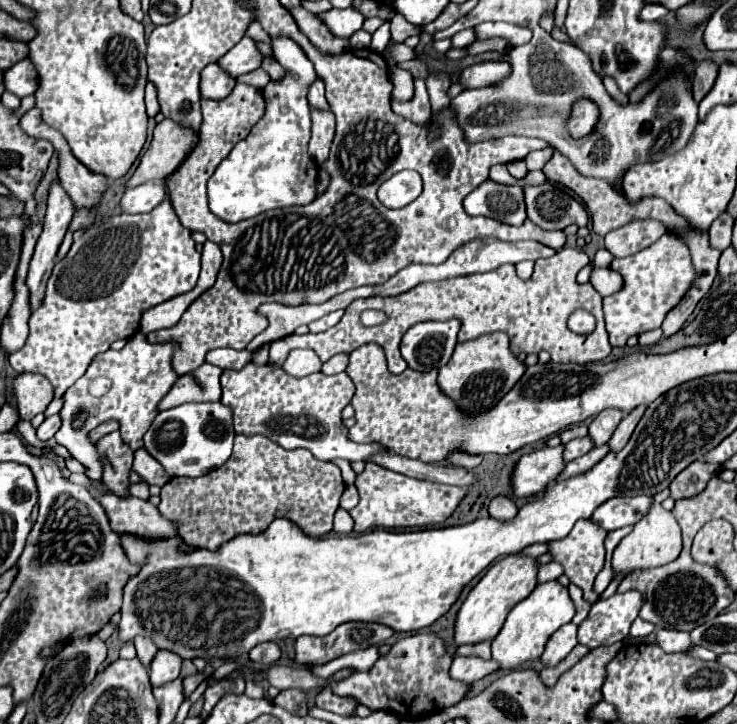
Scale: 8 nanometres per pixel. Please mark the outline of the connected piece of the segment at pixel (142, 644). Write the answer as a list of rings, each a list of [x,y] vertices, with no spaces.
[[[135,639],[135,649],[137,649],[137,659],[141,663],[145,663],[145,667],[151,665],[153,657],[157,655],[157,647],[153,643],[149,643],[149,639]]]

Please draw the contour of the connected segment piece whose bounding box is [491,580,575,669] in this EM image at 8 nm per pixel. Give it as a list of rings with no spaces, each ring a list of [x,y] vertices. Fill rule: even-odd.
[[[557,580],[538,584],[529,597],[519,601],[507,615],[503,629],[491,643],[493,659],[501,665],[501,669],[525,667],[527,663],[541,657],[549,635],[553,631],[557,631],[561,625],[569,623],[573,619],[573,615],[575,615],[575,607],[567,593],[567,587],[559,585]]]

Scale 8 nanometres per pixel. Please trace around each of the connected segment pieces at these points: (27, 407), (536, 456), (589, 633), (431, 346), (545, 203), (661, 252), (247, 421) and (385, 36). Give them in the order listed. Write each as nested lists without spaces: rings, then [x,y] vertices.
[[[21,373],[13,379],[13,397],[17,401],[17,413],[29,421],[37,413],[43,413],[53,399],[49,381],[37,373]]]
[[[563,445],[543,447],[539,451],[519,457],[511,473],[513,497],[531,497],[541,491],[549,481],[553,481],[565,467],[561,453]]]
[[[639,591],[615,593],[609,599],[597,601],[587,619],[579,625],[577,639],[581,645],[593,649],[613,645],[629,635],[629,627],[639,615],[643,597]]]
[[[425,321],[413,325],[401,341],[401,355],[415,371],[443,367],[457,345],[457,321]]]
[[[553,183],[525,187],[525,203],[527,217],[545,231],[561,231],[573,223],[577,227],[589,225],[587,209],[567,191],[557,189]]]
[[[671,233],[663,235],[653,245],[635,255],[629,255],[625,259],[613,259],[611,269],[619,271],[625,279],[621,291],[603,299],[609,343],[619,347],[623,347],[631,335],[657,329],[663,323],[667,311],[681,301],[695,277],[689,249]]]
[[[249,363],[241,371],[223,371],[221,387],[221,401],[233,411],[233,427],[237,433],[261,433],[285,449],[309,449],[321,461],[367,461],[377,453],[389,451],[379,443],[361,445],[349,439],[341,411],[349,405],[355,385],[345,371],[337,375],[311,373],[297,379],[283,369],[269,365],[255,367]]]
[[[385,21],[375,33],[373,33],[373,41],[371,41],[371,49],[373,51],[377,51],[377,53],[381,53],[383,49],[385,49],[385,45],[387,45],[387,41],[389,41],[389,21]]]

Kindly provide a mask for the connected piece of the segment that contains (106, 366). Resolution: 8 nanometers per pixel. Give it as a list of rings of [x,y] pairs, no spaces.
[[[139,331],[127,339],[127,345],[121,351],[109,349],[99,353],[87,367],[85,375],[65,391],[63,407],[59,411],[61,429],[55,433],[55,441],[67,447],[69,453],[87,467],[87,477],[101,479],[101,463],[97,459],[95,445],[87,441],[87,433],[97,425],[115,419],[121,425],[119,431],[123,441],[131,449],[143,447],[143,435],[159,415],[161,399],[179,379],[171,365],[177,349],[177,343],[149,343]]]

